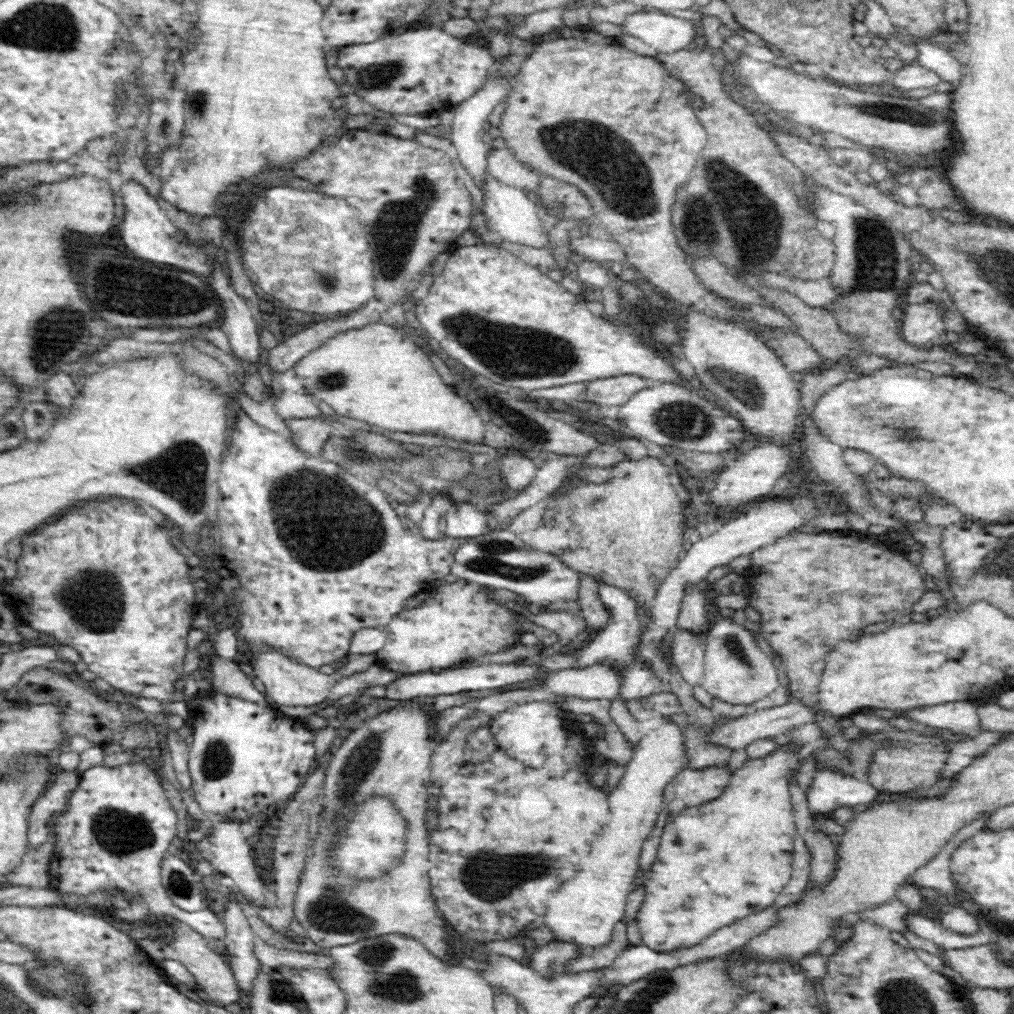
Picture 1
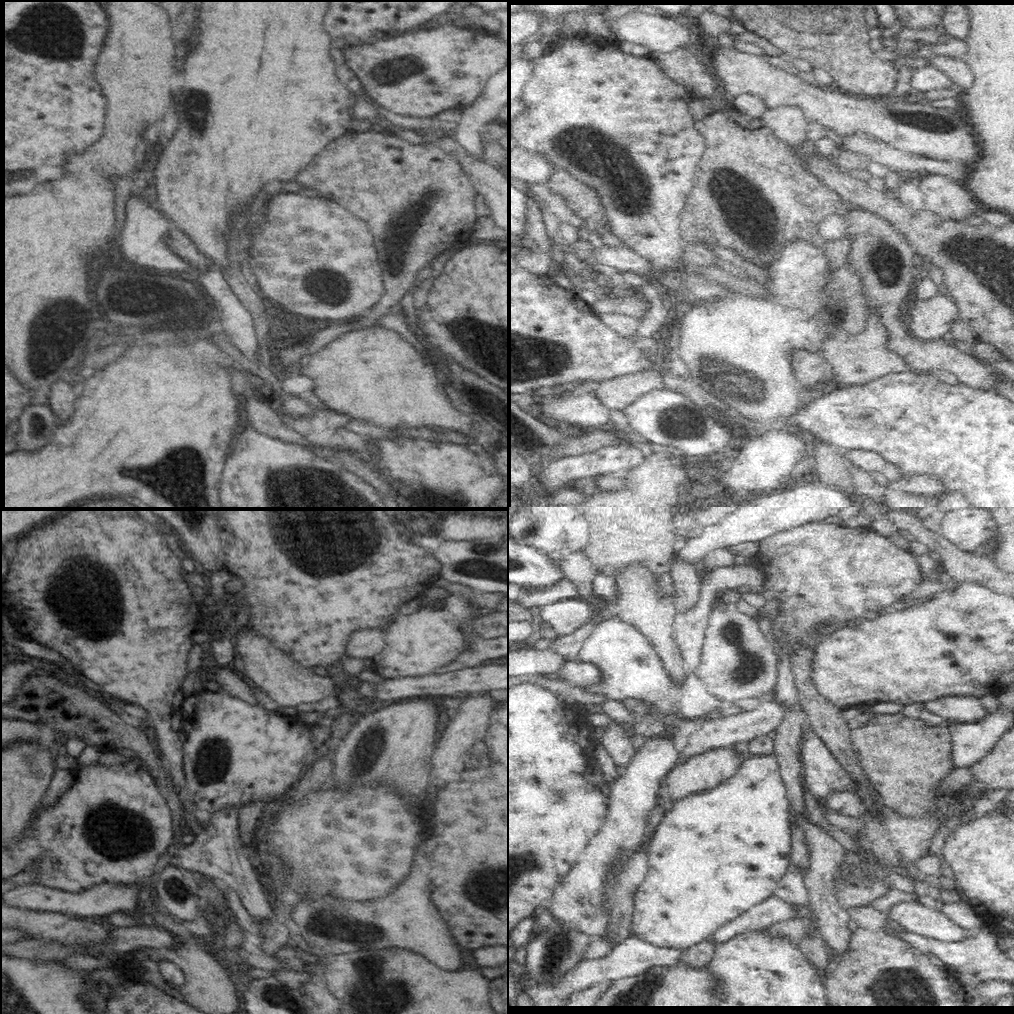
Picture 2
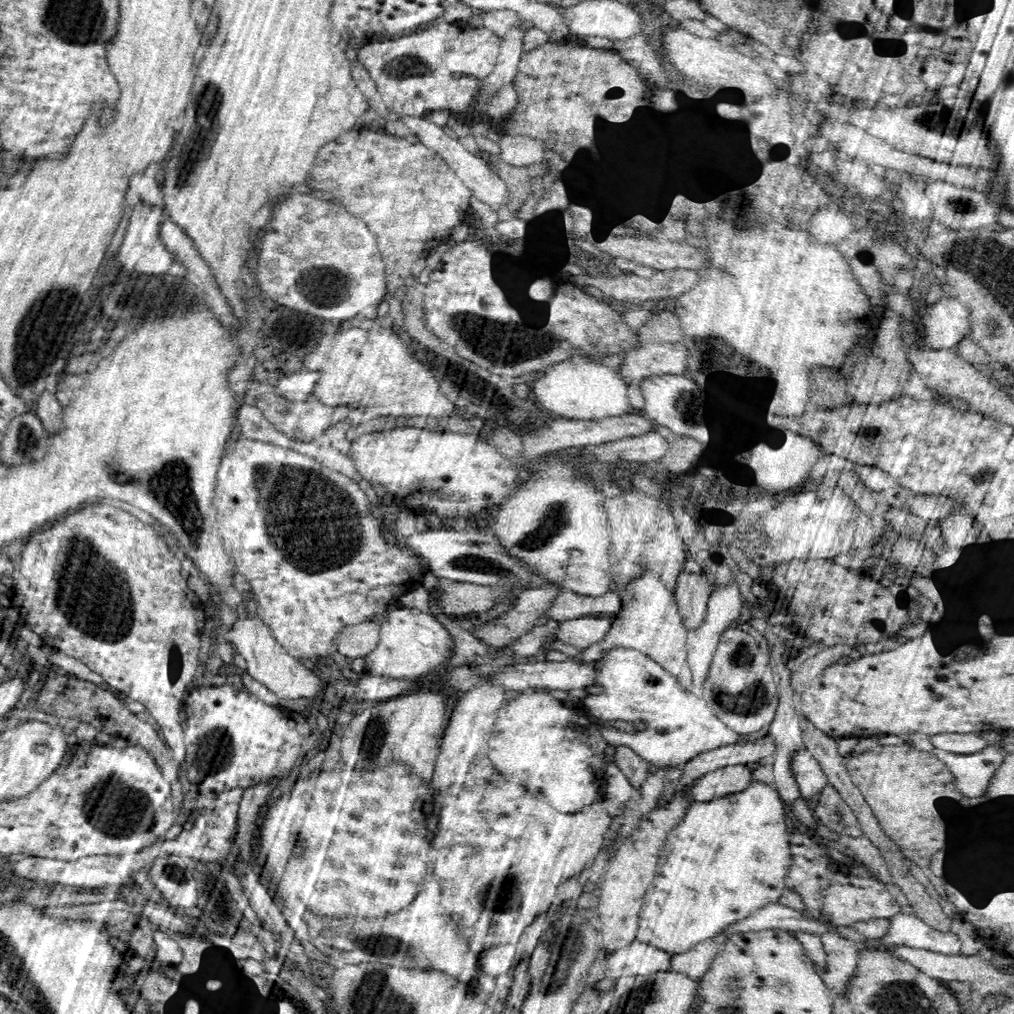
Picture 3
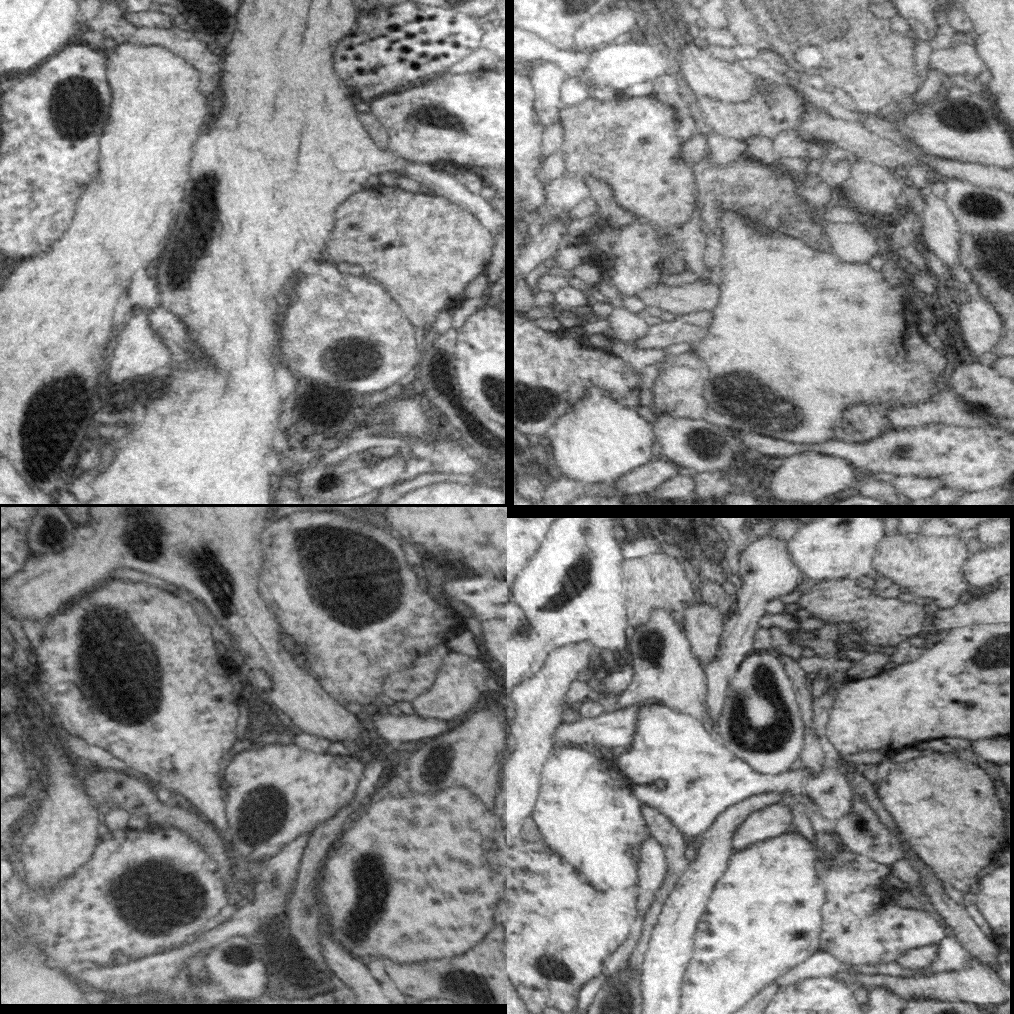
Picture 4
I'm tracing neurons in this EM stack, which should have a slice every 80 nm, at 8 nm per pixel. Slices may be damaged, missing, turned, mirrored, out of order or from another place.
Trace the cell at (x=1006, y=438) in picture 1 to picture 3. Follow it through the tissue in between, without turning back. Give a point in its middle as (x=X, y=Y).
(x=930, y=449)

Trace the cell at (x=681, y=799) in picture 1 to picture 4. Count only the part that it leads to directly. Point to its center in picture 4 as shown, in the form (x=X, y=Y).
(x=774, y=820)

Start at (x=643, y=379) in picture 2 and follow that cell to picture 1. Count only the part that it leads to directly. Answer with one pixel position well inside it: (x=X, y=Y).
(x=617, y=390)

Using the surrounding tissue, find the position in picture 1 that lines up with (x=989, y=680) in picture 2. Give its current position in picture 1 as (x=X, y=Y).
(x=988, y=689)

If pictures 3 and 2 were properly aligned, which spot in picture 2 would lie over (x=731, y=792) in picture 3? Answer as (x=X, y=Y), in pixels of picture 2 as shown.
(x=724, y=777)

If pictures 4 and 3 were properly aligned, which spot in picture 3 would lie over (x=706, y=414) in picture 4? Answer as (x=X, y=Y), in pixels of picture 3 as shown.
(x=688, y=369)

